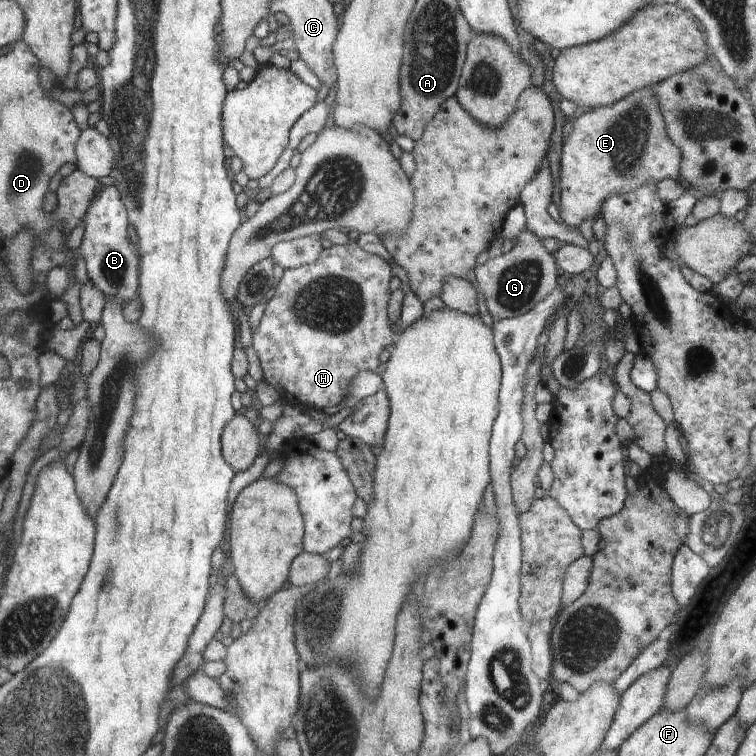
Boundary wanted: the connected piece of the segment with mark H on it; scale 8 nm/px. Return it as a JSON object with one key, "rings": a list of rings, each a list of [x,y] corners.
{"rings":[[[358,243],[332,245],[330,248],[322,249],[319,257],[312,264],[302,265],[295,269],[284,269],[281,280],[276,284],[275,294],[264,307],[256,334],[253,334],[252,337],[253,349],[258,355],[263,368],[263,380],[273,386],[286,402],[292,401],[297,404],[302,403],[304,406],[322,409],[326,406],[339,404],[351,380],[360,372],[382,372],[383,365],[379,362],[380,353],[386,346],[391,349],[397,338],[396,334],[392,334],[392,326],[390,326],[390,320],[388,320],[388,314],[386,314],[386,306],[388,306],[388,298],[390,298],[390,288],[388,288],[390,280],[392,280],[390,266],[382,258],[378,258],[377,255],[365,252]]]}

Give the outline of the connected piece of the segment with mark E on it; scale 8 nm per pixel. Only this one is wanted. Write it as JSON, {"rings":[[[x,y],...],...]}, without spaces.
{"rings":[[[653,86],[633,92],[617,103],[596,107],[573,121],[573,132],[564,138],[561,156],[562,205],[558,204],[558,209],[565,225],[578,228],[584,219],[598,218],[602,203],[611,196],[621,195],[650,181],[657,184],[664,179],[680,179],[681,149],[670,140]]]}

